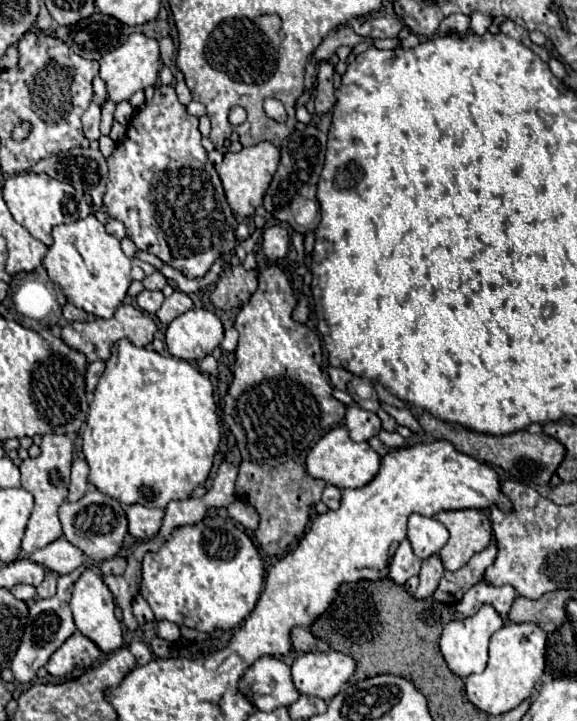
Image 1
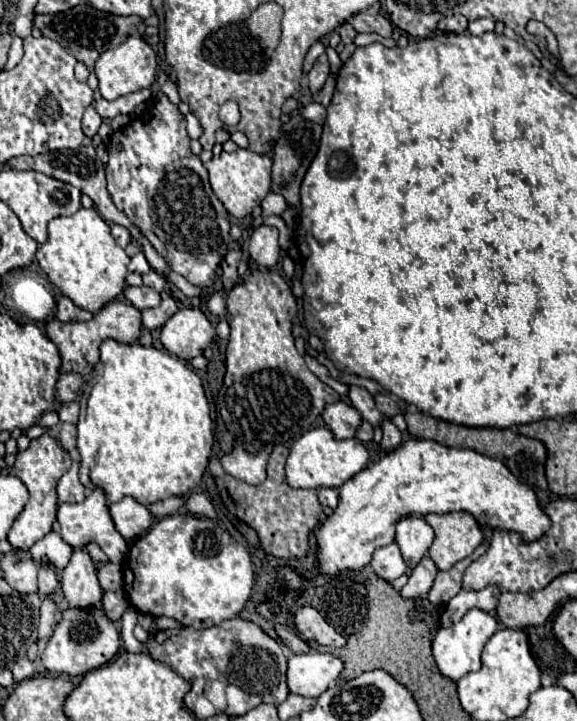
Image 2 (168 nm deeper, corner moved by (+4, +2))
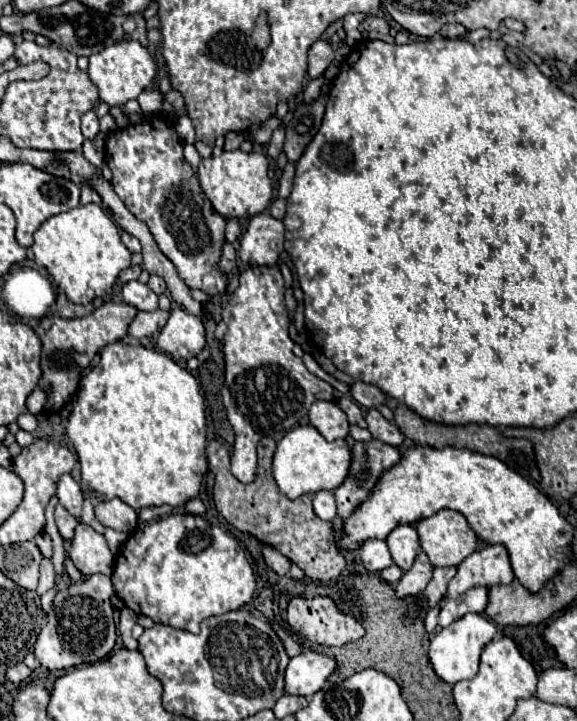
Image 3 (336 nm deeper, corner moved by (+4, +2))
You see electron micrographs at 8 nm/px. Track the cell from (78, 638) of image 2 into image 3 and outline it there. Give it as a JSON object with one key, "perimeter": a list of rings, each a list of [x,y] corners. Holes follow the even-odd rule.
{"perimeter":[[[90,575],[84,581],[70,583],[66,589],[58,591],[48,615],[46,627],[40,631],[34,645],[34,655],[50,671],[62,671],[86,663],[96,663],[112,651],[112,599],[114,587],[110,575]]]}

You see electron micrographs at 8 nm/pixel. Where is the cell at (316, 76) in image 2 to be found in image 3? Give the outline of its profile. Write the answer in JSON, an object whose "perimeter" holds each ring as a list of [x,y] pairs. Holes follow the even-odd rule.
{"perimeter":[[[318,39],[310,47],[310,53],[308,53],[308,75],[310,75],[310,79],[322,77],[332,61],[334,61],[334,49],[326,41]]]}

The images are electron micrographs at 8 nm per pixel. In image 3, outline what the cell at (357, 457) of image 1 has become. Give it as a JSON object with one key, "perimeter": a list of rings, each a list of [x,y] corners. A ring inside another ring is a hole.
{"perimeter":[[[306,425],[306,427],[296,427],[288,431],[284,439],[278,443],[272,471],[280,491],[288,499],[296,499],[304,493],[316,493],[322,489],[334,491],[348,477],[350,463],[352,463],[352,449],[344,439],[336,439],[330,443],[320,435],[316,427]]]}

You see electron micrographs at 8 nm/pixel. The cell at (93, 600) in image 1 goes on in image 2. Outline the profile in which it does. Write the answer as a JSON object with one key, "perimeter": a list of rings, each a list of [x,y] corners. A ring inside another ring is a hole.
{"perimeter":[[[74,549],[70,563],[62,571],[62,589],[70,607],[100,605],[102,589],[96,577],[96,567],[86,549]]]}

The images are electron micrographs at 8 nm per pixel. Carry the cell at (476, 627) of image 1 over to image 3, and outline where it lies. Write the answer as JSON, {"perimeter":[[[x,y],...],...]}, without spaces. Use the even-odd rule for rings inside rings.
{"perimeter":[[[466,613],[462,619],[442,629],[438,635],[430,639],[430,663],[436,675],[450,685],[464,679],[472,679],[478,673],[480,653],[486,647],[486,643],[494,639],[494,635],[496,635],[496,625],[482,613]]]}

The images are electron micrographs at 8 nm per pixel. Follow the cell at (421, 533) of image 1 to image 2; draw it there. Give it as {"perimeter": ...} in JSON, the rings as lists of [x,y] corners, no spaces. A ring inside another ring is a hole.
{"perimeter":[[[404,517],[396,525],[396,545],[408,569],[414,569],[434,541],[432,527],[422,517]]]}

